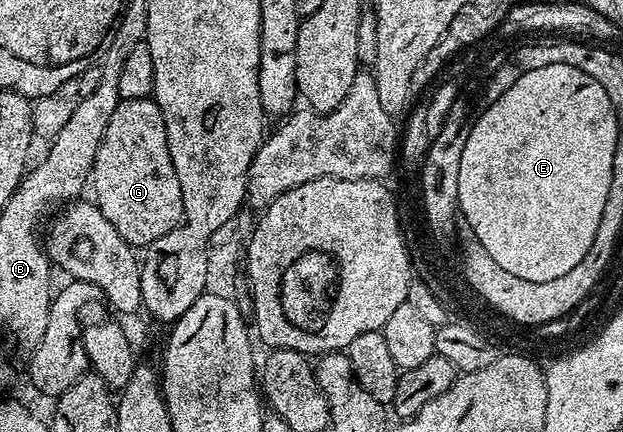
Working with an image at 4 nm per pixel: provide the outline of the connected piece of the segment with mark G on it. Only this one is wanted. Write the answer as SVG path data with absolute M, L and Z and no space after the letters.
M153 98L118 102L94 158L92 187L93 183L93 202L112 221L116 233L135 248L149 247L156 237L164 237L183 222L180 181L172 165L164 117Z

